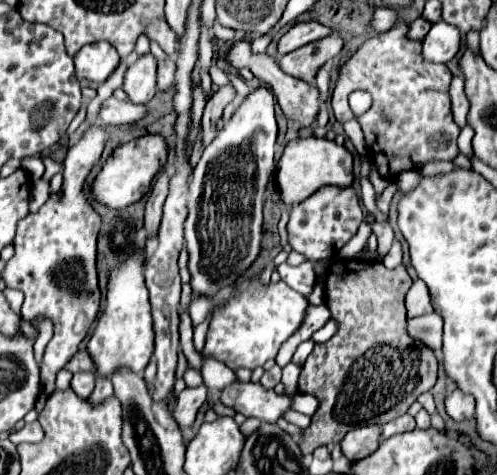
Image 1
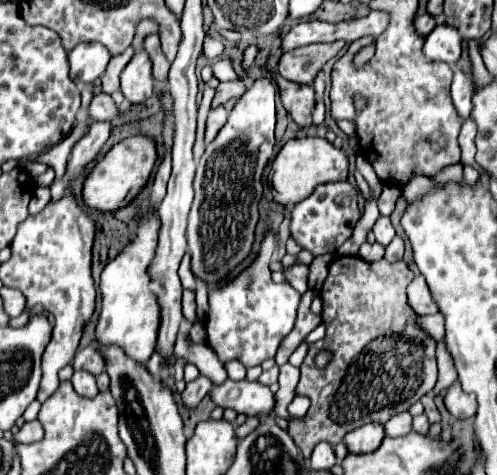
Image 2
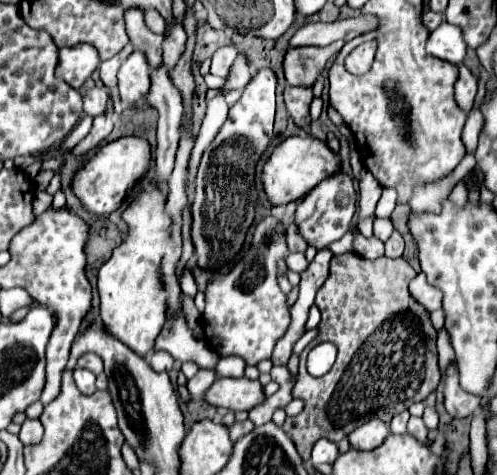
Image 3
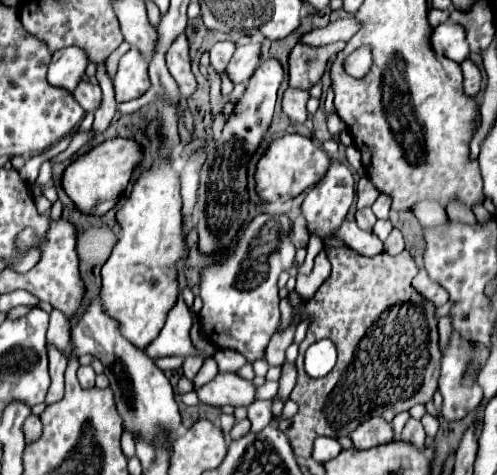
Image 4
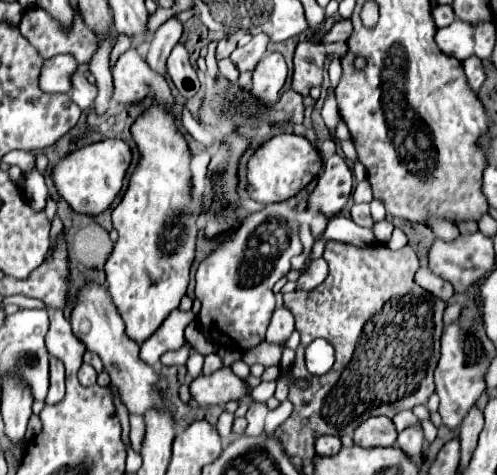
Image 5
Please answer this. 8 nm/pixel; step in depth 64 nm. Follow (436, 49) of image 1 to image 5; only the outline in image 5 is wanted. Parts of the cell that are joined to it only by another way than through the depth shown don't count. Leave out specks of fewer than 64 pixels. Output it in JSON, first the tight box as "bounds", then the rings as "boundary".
{"bounds":[436,20,474,60],"boundary":[[[454,20],[436,32],[436,44],[444,54],[466,60],[474,54],[474,28],[462,20]]]}

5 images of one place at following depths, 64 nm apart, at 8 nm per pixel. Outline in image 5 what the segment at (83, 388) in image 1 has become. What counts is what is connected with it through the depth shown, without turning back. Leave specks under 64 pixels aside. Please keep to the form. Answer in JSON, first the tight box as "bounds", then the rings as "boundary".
{"bounds":[78,364,98,386],"boundary":[[[82,364],[80,372],[78,372],[78,380],[80,380],[84,386],[92,386],[92,384],[96,384],[96,378],[98,378],[96,370],[94,370],[90,364]]]}

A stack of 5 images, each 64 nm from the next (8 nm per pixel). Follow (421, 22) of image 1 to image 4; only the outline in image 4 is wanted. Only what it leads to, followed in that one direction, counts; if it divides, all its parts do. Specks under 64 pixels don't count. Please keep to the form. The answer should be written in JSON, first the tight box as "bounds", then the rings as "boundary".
{"bounds":[428,10,450,28],"boundary":[[[430,10],[428,20],[430,20],[430,26],[436,28],[436,26],[440,26],[440,24],[450,20],[450,10]]]}

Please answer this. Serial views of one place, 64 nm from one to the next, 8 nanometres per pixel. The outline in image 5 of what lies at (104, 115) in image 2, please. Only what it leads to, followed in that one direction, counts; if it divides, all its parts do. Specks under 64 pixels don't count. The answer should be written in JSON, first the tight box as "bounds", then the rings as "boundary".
{"bounds":[70,72,96,110],"boundary":[[[74,72],[70,76],[72,80],[72,90],[70,90],[70,98],[84,110],[84,108],[90,108],[94,104],[94,98],[96,98],[96,86],[90,84],[86,80],[86,76],[82,72]]]}

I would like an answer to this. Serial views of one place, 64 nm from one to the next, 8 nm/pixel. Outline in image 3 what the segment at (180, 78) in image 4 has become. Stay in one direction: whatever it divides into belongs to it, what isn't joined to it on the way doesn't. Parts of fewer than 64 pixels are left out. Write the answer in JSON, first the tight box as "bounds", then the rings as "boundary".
{"bounds":[164,26,186,68],"boundary":[[[174,26],[168,40],[164,42],[164,64],[166,68],[174,68],[178,64],[178,60],[184,54],[184,46],[186,46],[186,32],[180,26]]]}

